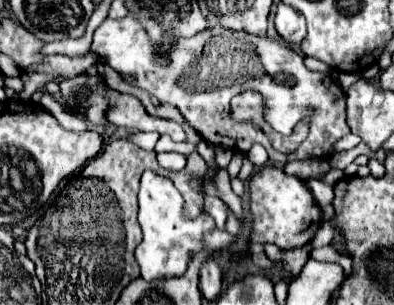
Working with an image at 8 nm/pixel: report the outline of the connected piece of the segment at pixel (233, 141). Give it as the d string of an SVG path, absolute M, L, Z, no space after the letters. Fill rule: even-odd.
M127 16L120 20L104 20L94 32L92 50L100 56L108 56L108 64L116 72L136 74L136 84L140 88L156 96L162 104L176 106L190 126L214 146L250 150L254 142L260 142L268 150L270 160L286 164L290 160L324 158L336 140L350 134L346 124L346 94L328 74L308 70L302 56L282 42L272 42L248 32L232 32L222 26L214 30L222 30L222 34L218 36L206 30L194 38L180 38L170 52L164 52L150 42L138 20ZM158 54L170 60L170 66L164 66ZM244 90L258 90L264 94L268 118L274 114L278 116L278 132L292 132L296 122L310 114L310 134L294 154L274 150L264 132L254 126L242 126L232 118L230 100Z

